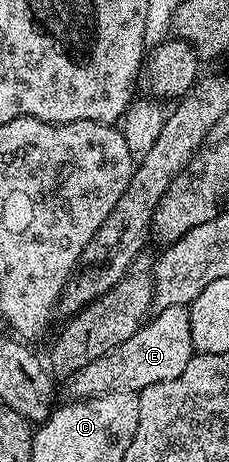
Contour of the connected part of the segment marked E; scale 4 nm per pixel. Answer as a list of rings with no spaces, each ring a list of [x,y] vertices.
[[[185,306],[164,308],[137,327],[119,346],[100,356],[100,360],[92,360],[88,368],[76,372],[65,383],[66,390],[74,400],[104,398],[108,394],[138,394],[152,384],[176,380],[176,376],[180,376],[180,372],[188,368],[195,353],[189,309]]]

